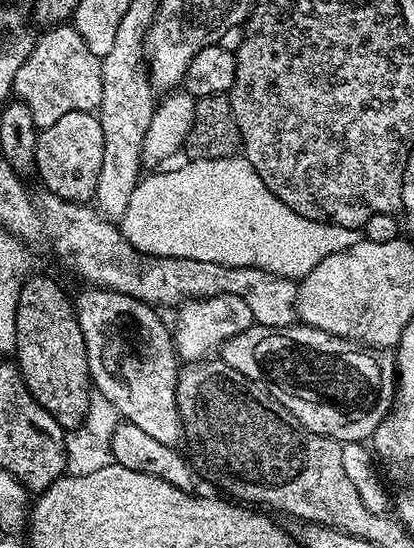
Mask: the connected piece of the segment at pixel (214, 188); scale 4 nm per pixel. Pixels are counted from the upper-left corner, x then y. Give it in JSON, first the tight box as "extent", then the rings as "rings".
{"extent":[121,154,365,281],"rings":[[[238,154],[220,159],[191,159],[184,167],[167,170],[159,169],[140,178],[121,220],[124,237],[142,255],[172,255],[182,259],[202,257],[217,265],[256,267],[298,281],[317,269],[325,257],[341,253],[365,237],[364,232],[357,227],[342,227],[301,217],[301,213],[282,203],[265,185],[265,181],[261,181],[257,169],[253,169],[246,157]]]}

